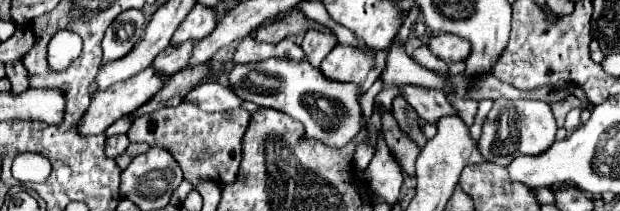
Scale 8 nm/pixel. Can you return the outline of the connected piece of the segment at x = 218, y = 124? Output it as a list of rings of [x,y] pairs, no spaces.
[[[179,104],[177,108],[161,108],[161,110],[155,110],[151,114],[139,116],[131,124],[127,136],[131,142],[147,142],[149,146],[165,148],[177,160],[177,164],[183,170],[183,178],[193,188],[197,188],[197,184],[201,184],[201,182],[215,182],[219,186],[225,186],[225,184],[235,182],[235,178],[237,178],[237,170],[241,164],[241,138],[249,126],[249,118],[251,118],[249,112],[243,108],[209,114],[209,112],[199,110],[195,104]]]

